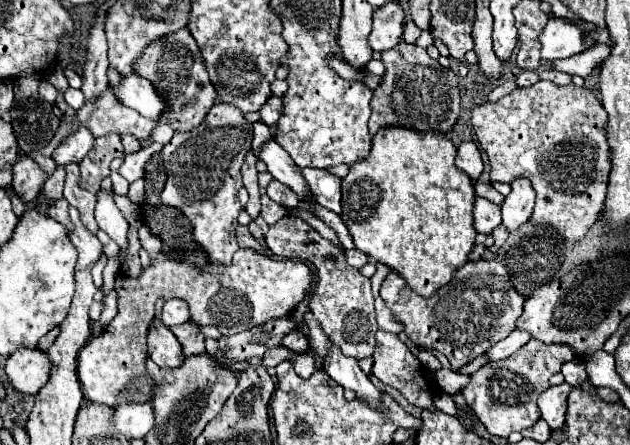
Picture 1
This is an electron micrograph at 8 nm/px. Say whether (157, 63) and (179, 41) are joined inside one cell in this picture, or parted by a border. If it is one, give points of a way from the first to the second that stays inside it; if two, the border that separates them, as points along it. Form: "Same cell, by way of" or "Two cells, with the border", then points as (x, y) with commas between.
Same cell, by way of (170, 56)

